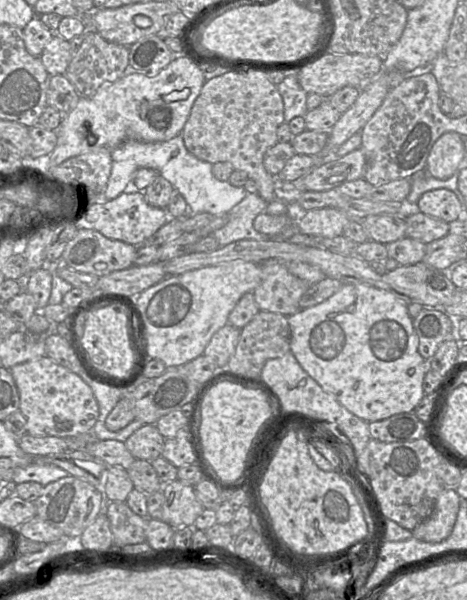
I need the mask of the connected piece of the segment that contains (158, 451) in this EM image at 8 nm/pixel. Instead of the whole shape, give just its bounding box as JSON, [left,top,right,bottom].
[125,424,164,461]

